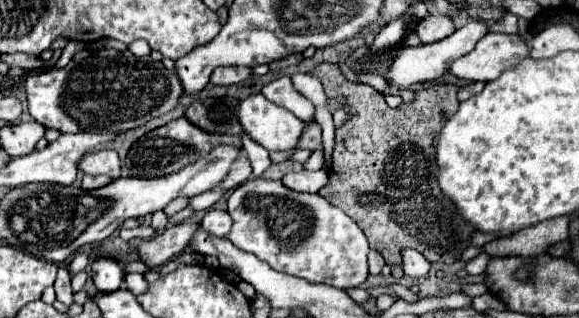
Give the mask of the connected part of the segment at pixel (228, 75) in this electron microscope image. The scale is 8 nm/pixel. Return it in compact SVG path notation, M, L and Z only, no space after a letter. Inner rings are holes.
M218 67L218 69L214 69L210 83L214 83L214 85L234 85L234 83L248 79L248 75L250 75L248 67Z

